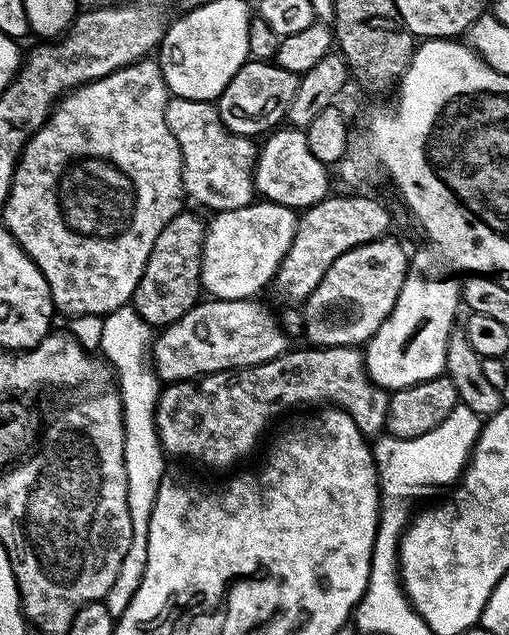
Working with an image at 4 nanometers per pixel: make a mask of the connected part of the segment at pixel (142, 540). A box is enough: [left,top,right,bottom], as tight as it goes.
[103,375,167,618]

